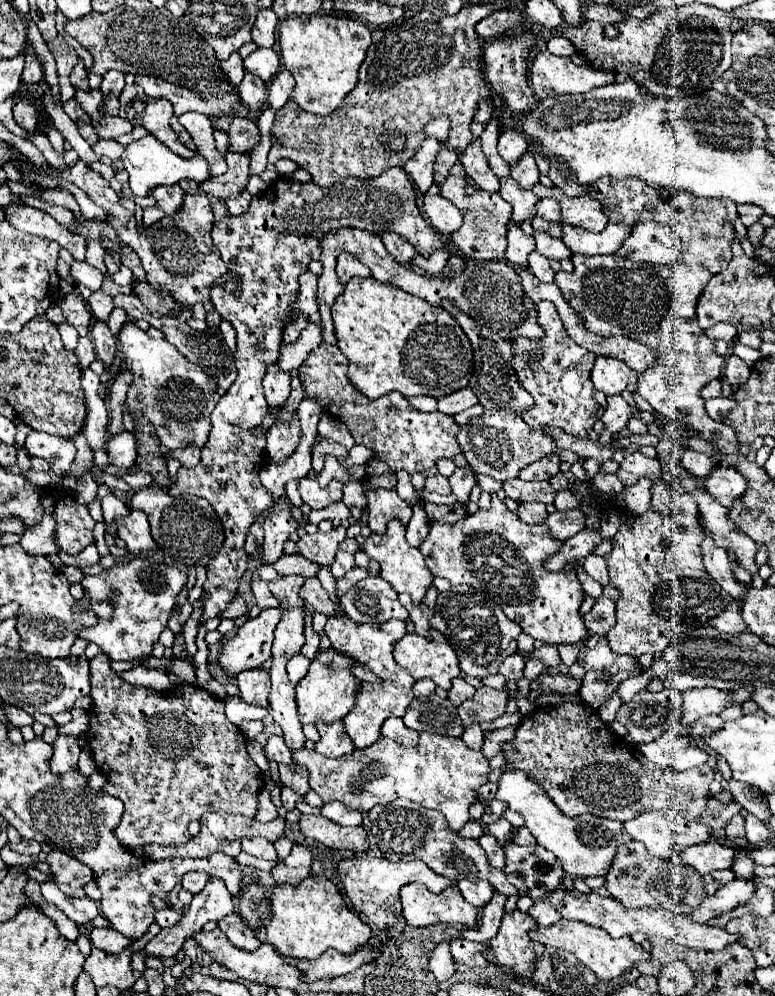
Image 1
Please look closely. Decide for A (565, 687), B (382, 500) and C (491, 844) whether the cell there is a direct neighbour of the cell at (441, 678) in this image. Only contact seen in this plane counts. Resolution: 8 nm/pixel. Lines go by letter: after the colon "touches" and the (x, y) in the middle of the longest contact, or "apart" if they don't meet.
A: apart
B: apart
C: apart

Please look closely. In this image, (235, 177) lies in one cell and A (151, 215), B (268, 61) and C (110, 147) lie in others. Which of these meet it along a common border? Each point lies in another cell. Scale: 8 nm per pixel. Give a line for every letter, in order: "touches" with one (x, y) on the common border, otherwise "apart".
A: apart
B: apart
C: apart

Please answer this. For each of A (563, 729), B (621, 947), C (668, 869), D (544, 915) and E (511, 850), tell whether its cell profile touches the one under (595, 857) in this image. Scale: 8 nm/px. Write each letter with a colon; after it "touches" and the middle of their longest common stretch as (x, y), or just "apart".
A: touches (555, 804)
B: apart
C: touches (615, 855)
D: apart
E: touches (554, 855)

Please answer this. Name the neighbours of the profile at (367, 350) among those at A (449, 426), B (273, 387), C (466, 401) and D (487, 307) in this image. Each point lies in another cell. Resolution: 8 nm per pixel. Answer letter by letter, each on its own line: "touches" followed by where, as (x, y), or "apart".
A: touches (357, 388)
B: apart
C: touches (453, 392)
D: touches (406, 292)

